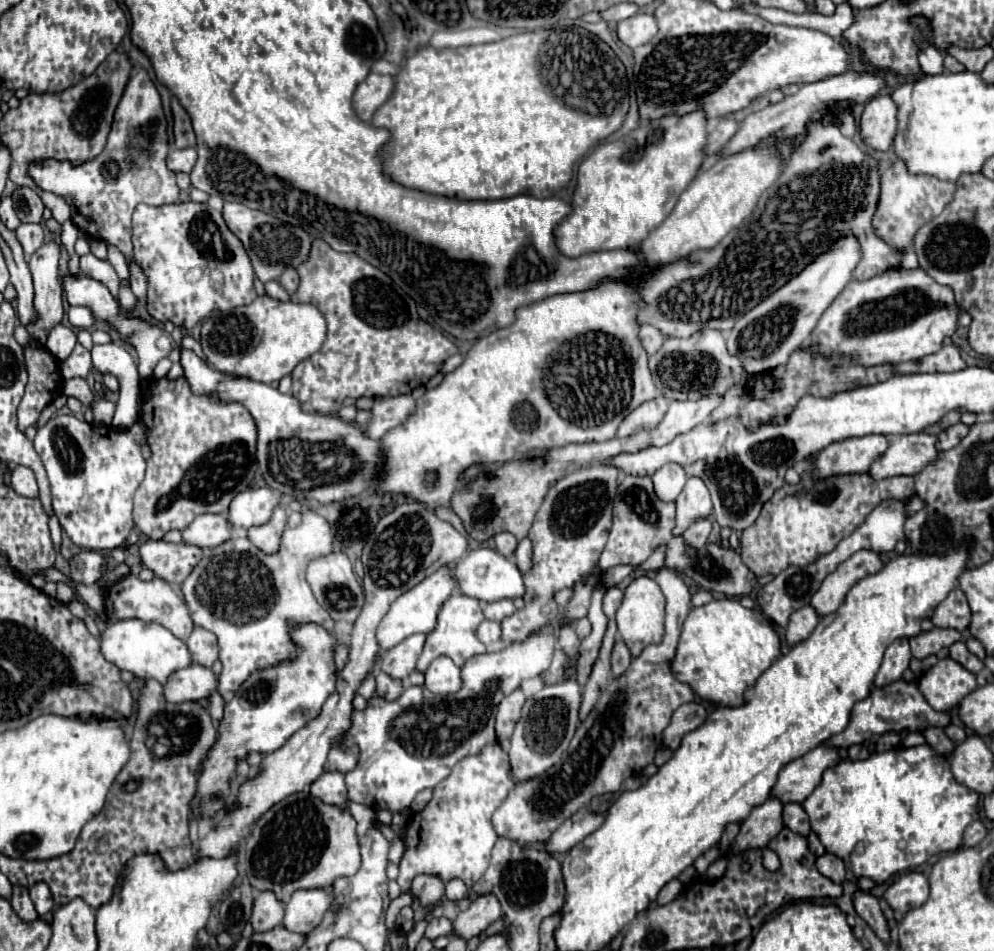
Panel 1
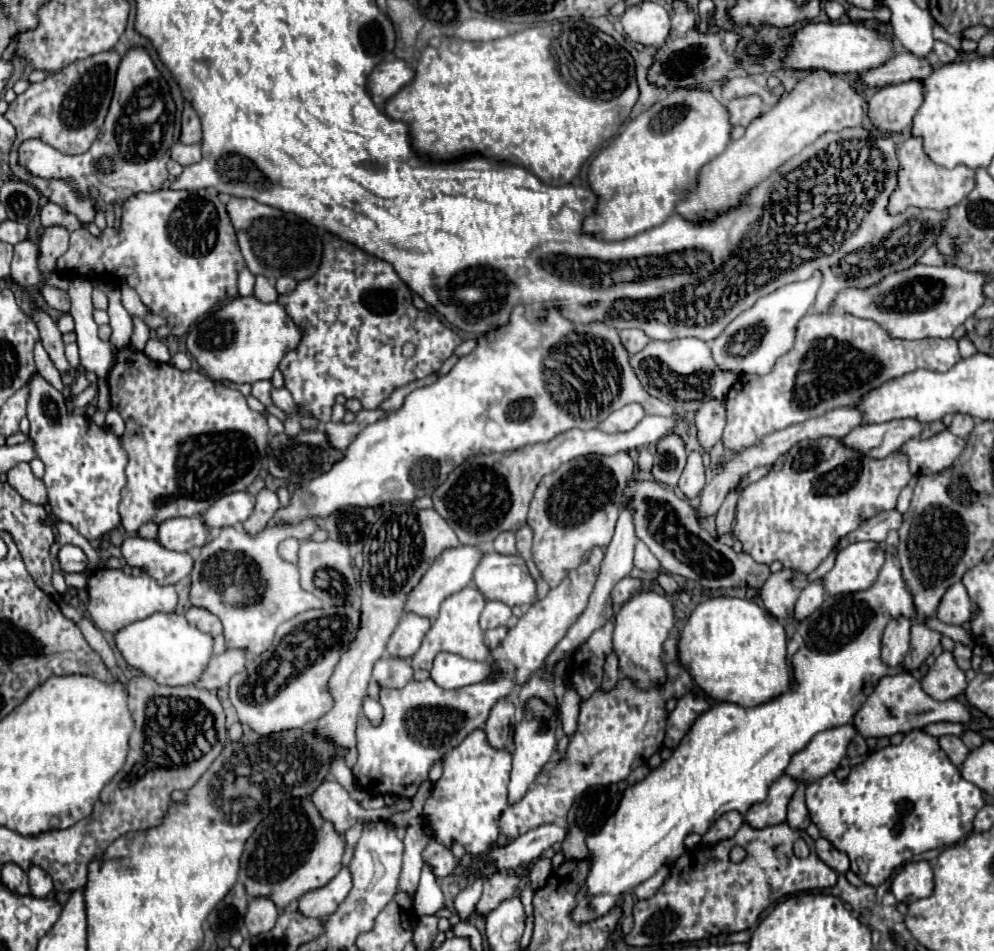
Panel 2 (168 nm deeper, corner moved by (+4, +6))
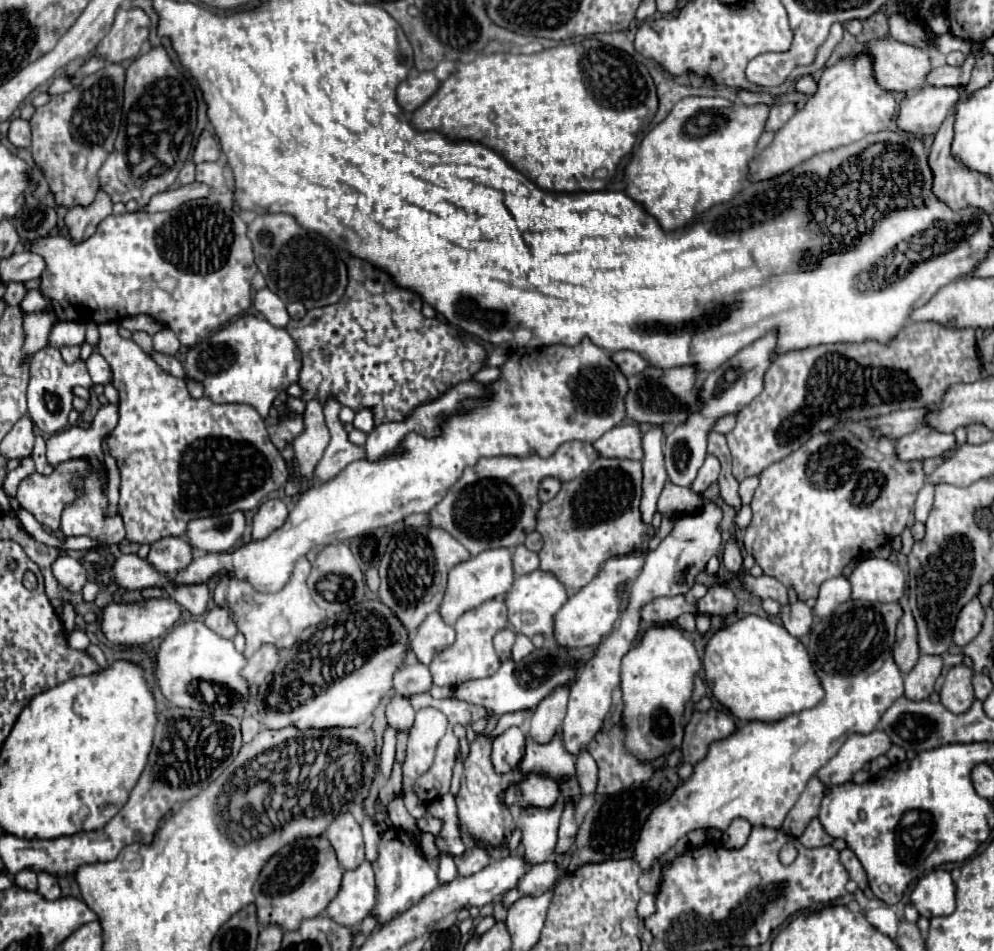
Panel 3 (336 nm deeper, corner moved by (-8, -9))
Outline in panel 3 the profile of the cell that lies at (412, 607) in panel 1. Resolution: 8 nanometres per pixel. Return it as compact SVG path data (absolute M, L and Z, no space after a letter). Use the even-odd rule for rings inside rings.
M491 549L483 551L477 557L471 557L469 561L463 561L455 565L449 571L449 581L447 581L447 591L443 595L443 603L439 607L439 615L443 615L445 623L455 625L455 621L469 609L479 607L481 603L495 599L511 589L513 583L513 565L511 565L511 551L509 549Z

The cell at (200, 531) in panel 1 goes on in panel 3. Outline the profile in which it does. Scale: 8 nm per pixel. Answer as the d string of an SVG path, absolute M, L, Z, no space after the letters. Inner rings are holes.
M167 537L151 545L147 561L163 571L163 573L177 573L187 569L193 561L193 547L187 543L187 537Z

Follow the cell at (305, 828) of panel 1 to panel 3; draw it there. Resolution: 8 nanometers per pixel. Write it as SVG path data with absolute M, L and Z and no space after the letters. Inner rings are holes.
M325 835L297 839L279 849L263 867L255 887L257 919L261 925L277 923L285 931L295 931L303 919L321 915L331 899L339 893L343 867L339 867L335 849L327 843Z

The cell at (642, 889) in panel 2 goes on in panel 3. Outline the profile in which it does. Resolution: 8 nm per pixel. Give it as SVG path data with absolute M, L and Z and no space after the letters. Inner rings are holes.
M645 893L637 905L637 913L641 919L647 919L655 913L655 893Z

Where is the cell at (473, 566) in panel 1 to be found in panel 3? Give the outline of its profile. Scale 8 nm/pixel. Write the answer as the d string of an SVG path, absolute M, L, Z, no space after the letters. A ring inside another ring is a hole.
M541 569L515 577L511 589L505 595L505 605L509 613L509 623L517 633L523 633L527 637L533 637L535 633L541 633L545 637L553 635L553 617L561 609L561 605L567 601L565 587L551 575Z

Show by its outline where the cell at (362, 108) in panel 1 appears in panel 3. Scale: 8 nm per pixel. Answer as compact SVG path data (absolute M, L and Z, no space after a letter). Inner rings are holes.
M431 71L419 73L417 77L407 77L397 87L397 103L403 109L403 113L411 115L435 93L437 87L439 87L439 81Z

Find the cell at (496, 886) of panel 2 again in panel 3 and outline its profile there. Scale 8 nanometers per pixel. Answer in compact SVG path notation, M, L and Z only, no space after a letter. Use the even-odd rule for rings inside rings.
M537 863L533 865L527 875L519 881L517 889L513 893L507 893L501 903L505 907L511 907L511 903L523 895L543 895L547 889L555 887L555 881L559 875L563 875L565 871L557 867L557 863Z

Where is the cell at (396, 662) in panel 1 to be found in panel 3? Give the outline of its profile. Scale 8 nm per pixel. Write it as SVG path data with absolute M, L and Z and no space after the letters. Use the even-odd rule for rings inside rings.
M431 613L419 627L417 635L411 639L411 653L421 661L423 665L429 665L431 659L447 649L455 641L453 627L445 625L439 613Z

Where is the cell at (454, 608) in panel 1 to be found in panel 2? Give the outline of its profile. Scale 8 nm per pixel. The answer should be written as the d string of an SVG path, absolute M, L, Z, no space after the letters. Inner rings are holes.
M467 586L461 592L449 596L441 604L439 618L433 622L431 630L423 638L421 648L411 658L413 668L415 670L419 670L419 668L429 670L431 664L433 664L433 658L439 652L453 652L453 654L459 654L459 656L463 656L467 660L487 660L489 658L489 648L483 642L483 630L481 630L481 614L483 614L485 602L487 602L485 596L473 586Z

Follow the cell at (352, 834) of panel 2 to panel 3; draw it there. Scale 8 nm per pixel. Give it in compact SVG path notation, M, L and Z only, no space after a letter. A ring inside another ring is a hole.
M365 859L355 871L345 871L337 897L327 905L325 915L343 923L345 927L357 927L375 905L375 879L373 865Z

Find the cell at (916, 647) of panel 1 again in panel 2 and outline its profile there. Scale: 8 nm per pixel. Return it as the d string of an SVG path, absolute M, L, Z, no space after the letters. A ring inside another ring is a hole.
M915 622L911 626L911 648L903 660L905 670L907 672L917 670L927 660L927 656L933 652L933 648L939 644L939 640L941 640L939 632L933 632L925 624Z

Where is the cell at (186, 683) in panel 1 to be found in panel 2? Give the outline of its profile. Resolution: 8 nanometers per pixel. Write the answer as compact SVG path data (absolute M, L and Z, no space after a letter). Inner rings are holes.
M241 648L225 650L223 654L211 660L211 664L207 666L207 672L203 672L203 680L199 680L197 686L209 688L209 690L223 688L237 672L243 672L245 664L247 664L247 650L241 650Z

